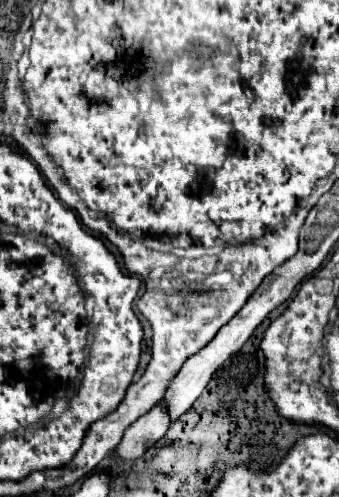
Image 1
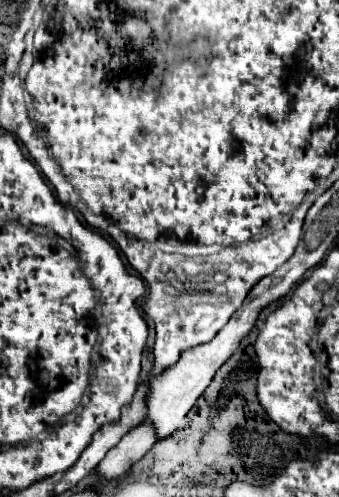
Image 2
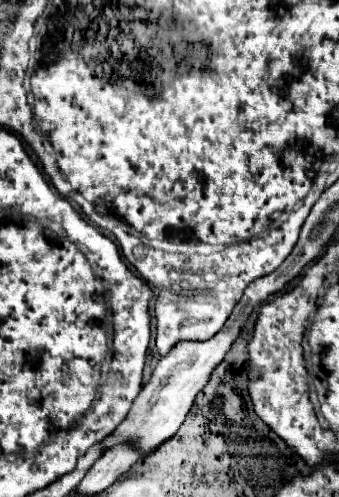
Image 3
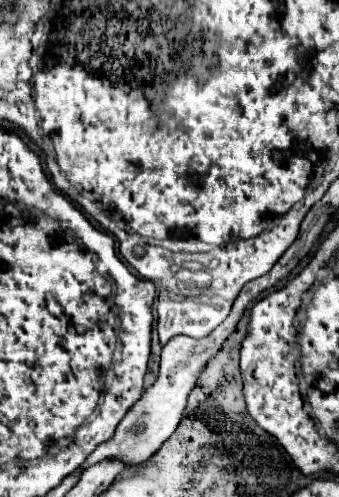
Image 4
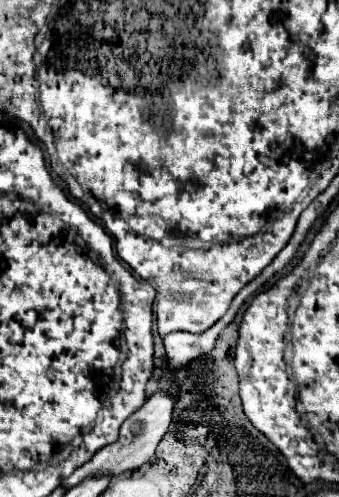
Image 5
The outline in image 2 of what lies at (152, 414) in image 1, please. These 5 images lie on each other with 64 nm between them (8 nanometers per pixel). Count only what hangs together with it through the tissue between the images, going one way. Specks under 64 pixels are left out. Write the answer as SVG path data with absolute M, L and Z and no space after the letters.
M140 424L138 428L132 428L124 438L108 450L104 460L96 466L96 476L102 480L114 480L130 470L134 462L138 462L156 442L156 432L150 424Z

